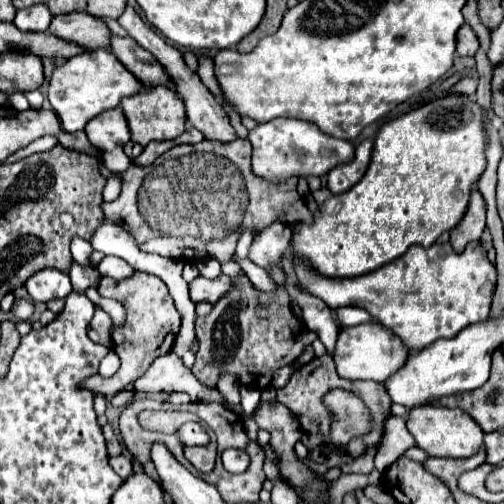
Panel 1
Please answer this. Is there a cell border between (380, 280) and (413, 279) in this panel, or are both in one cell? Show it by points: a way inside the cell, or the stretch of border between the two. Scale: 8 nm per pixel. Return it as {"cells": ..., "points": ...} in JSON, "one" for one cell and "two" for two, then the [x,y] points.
{"cells":"one","points":[[409,283]]}

